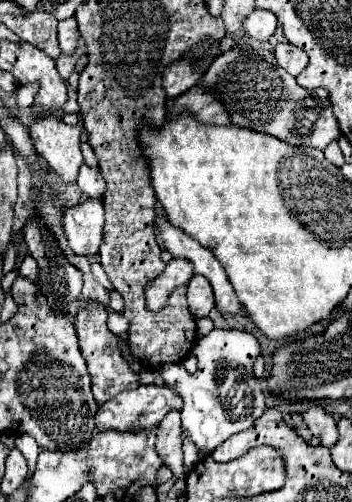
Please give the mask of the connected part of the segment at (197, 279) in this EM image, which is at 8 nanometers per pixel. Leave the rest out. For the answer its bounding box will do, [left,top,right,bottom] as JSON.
[188,276,214,318]

